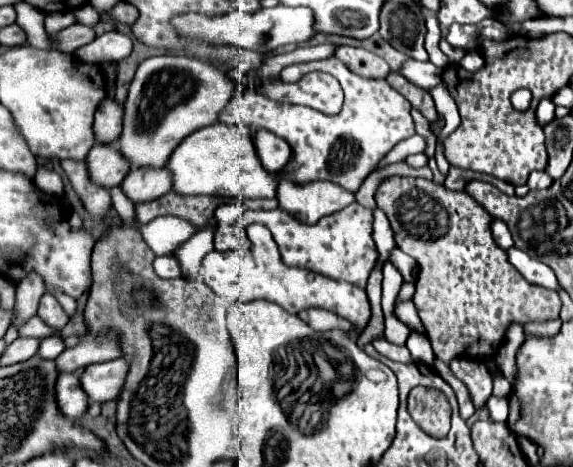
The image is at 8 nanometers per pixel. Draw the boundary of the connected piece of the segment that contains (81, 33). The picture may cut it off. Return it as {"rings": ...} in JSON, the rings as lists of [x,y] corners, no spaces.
{"rings":[[[75,23],[75,25],[67,27],[67,29],[63,29],[61,33],[57,33],[57,49],[63,51],[63,53],[73,53],[75,49],[91,43],[95,37],[97,35],[95,35],[93,27]]]}

